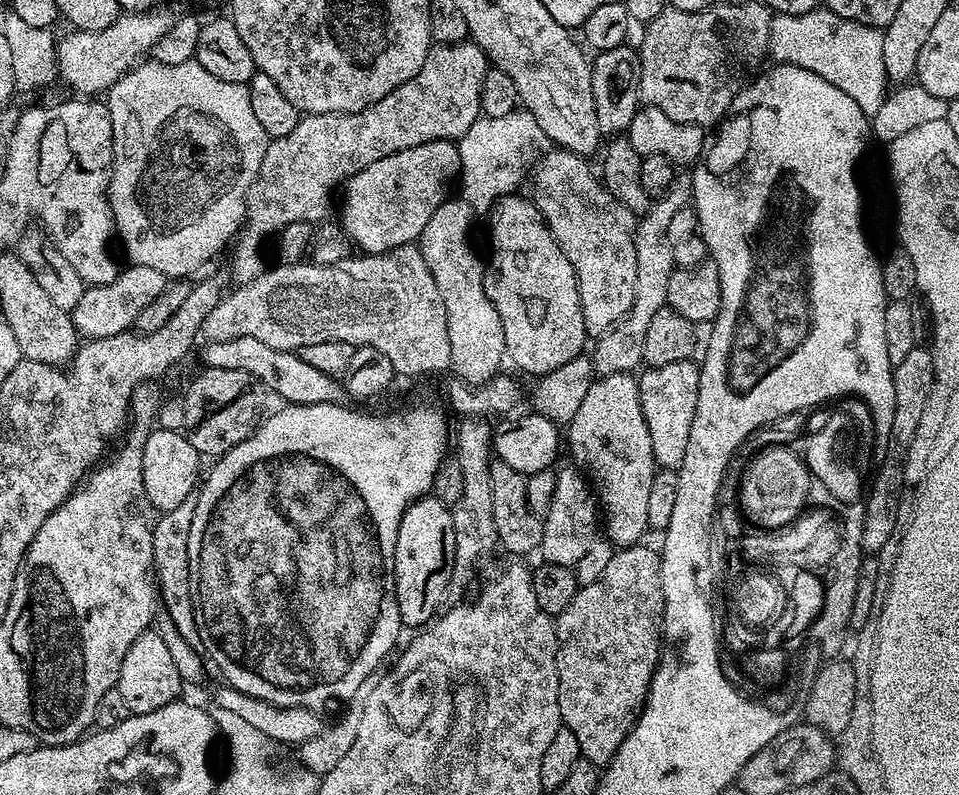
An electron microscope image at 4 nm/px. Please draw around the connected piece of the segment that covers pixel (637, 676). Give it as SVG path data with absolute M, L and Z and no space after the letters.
M641 542L613 551L606 570L602 570L602 578L577 587L570 606L554 620L560 723L578 738L581 757L597 766L610 763L635 724L648 697L648 687L662 651L664 595L660 553L655 547L647 548L646 545Z

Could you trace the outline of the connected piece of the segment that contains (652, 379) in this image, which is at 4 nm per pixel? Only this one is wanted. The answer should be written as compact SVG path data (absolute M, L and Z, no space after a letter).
M692 360L670 362L670 366L645 367L639 373L640 401L646 426L650 430L650 446L657 465L664 470L678 470L686 458L686 442L690 442L690 426L698 406L700 364Z

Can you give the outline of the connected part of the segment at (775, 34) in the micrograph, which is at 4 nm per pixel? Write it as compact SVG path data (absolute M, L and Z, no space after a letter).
M821 6L806 14L797 14L797 16L789 12L773 15L768 50L774 56L776 52L775 59L779 63L802 66L802 70L810 70L814 74L818 74L818 78L826 78L826 82L830 82L830 86L838 86L838 90L842 90L842 94L850 94L850 98L854 98L854 102L858 102L860 108L874 110L878 106L882 106L886 89L890 84L886 74L886 62L882 56L883 41L884 32L881 29L847 20Z

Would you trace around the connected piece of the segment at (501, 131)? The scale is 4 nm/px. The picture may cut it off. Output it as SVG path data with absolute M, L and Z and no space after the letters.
M527 110L511 112L506 114L506 118L481 115L480 119L474 122L474 126L470 126L470 130L466 130L466 134L458 141L459 195L472 207L473 212L487 213L496 205L497 200L501 200L503 196L513 195L523 180L525 183L538 153L545 147L543 144L546 144L544 131Z

